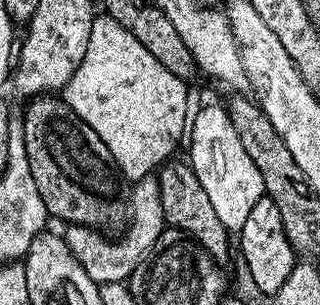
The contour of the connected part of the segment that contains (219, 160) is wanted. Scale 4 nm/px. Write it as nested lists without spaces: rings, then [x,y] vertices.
[[[223,106],[202,107],[194,120],[190,152],[192,172],[202,181],[202,189],[206,189],[218,221],[222,221],[228,232],[240,232],[242,225],[246,225],[246,217],[250,217],[254,205],[265,198],[265,193],[262,173],[258,173],[258,165],[254,165],[246,149],[242,149],[242,141],[238,141],[238,133],[234,133],[234,125]]]

